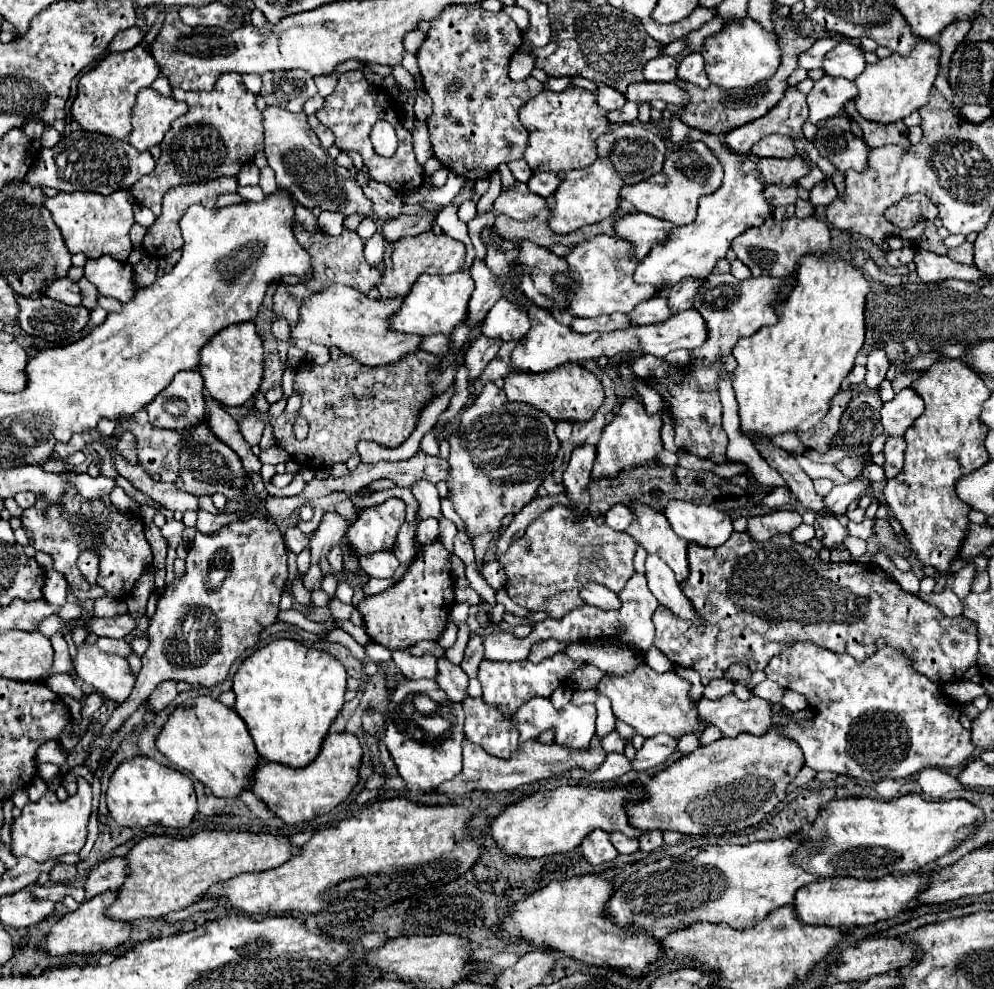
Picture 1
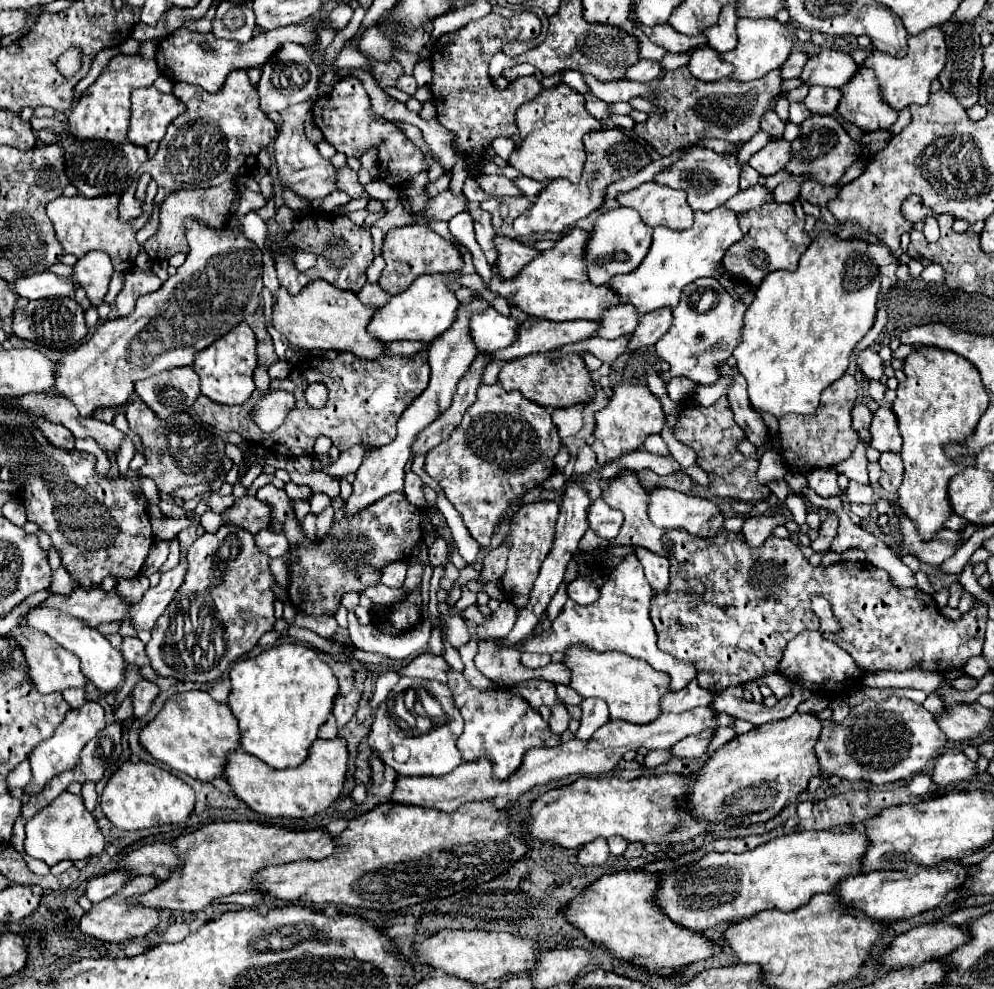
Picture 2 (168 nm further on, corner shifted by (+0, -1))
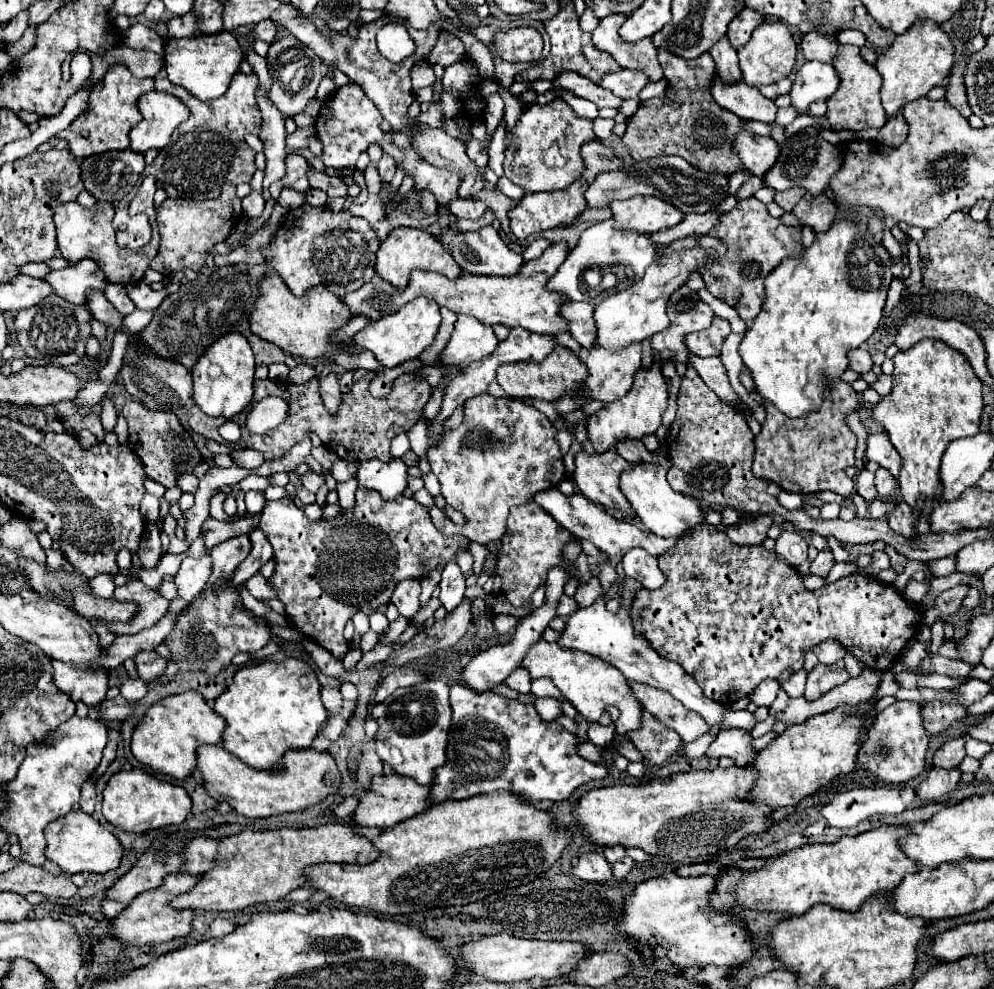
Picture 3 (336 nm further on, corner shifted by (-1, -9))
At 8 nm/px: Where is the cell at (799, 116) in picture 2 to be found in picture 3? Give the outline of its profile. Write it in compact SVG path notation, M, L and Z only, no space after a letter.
M808 61L796 73L796 79L790 91L792 107L798 109L798 113L806 113L810 103L818 99L828 99L830 95L834 95L838 85L840 85L838 73L830 63Z

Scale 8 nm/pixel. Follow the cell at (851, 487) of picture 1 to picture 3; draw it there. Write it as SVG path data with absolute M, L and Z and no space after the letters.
M824 549L824 551L818 551L818 557L812 561L812 567L810 567L810 573L814 575L820 575L820 577L826 577L830 573L830 569L834 567L834 555L830 549Z

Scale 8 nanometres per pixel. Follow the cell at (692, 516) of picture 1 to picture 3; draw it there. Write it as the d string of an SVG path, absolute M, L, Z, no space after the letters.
M634 465L630 471L622 473L620 487L622 487L626 499L630 501L632 509L642 519L644 527L648 531L652 531L654 535L678 537L684 531L704 523L704 511L700 509L700 505L694 499L690 499L682 493L676 493L666 481L666 469L660 465Z

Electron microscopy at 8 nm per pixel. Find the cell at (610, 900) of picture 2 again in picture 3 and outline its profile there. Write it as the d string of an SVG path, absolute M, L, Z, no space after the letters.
M664 873L656 879L638 883L624 895L622 915L616 927L632 941L650 945L652 941L666 949L666 957L676 969L690 965L726 965L734 967L750 959L752 941L744 925L730 915L716 913L708 907L708 895L714 889L714 877L678 877L676 873Z

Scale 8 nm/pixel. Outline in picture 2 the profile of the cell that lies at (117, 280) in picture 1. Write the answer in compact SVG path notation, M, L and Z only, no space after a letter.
M89 251L89 255L81 257L73 265L71 283L75 289L83 287L91 303L99 307L109 289L111 275L113 275L113 265L109 255L105 255L103 251Z

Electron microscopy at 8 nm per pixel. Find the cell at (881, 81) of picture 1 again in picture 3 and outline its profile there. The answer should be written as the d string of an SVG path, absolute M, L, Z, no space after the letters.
M916 23L910 27L908 33L896 35L894 45L886 51L880 51L874 67L882 75L882 107L890 117L894 117L908 101L918 101L926 97L926 93L942 85L944 77L950 73L952 67L952 43L948 35L940 29L938 23Z

